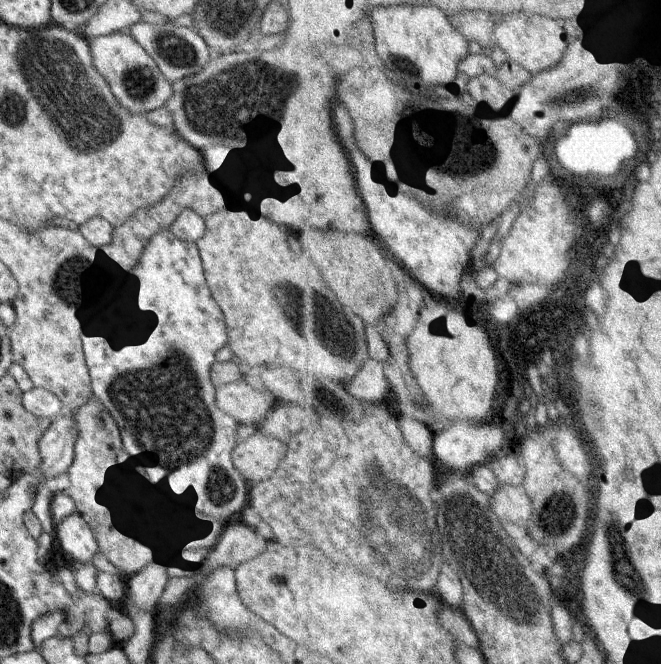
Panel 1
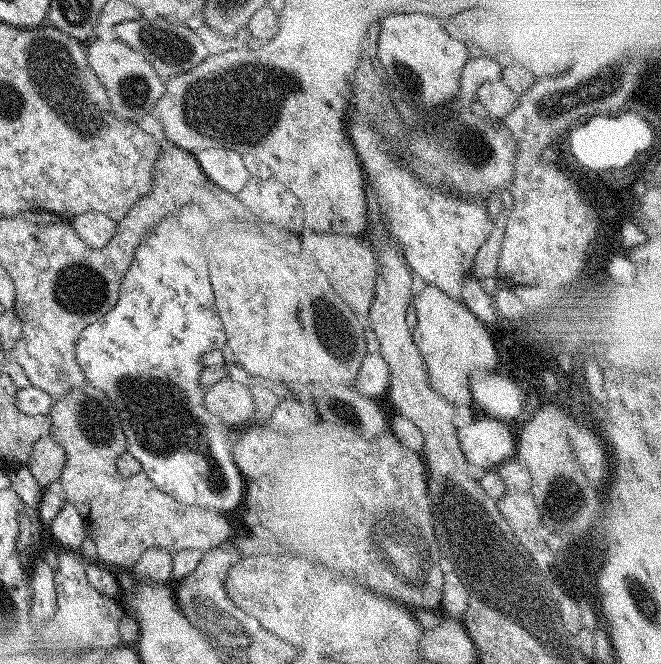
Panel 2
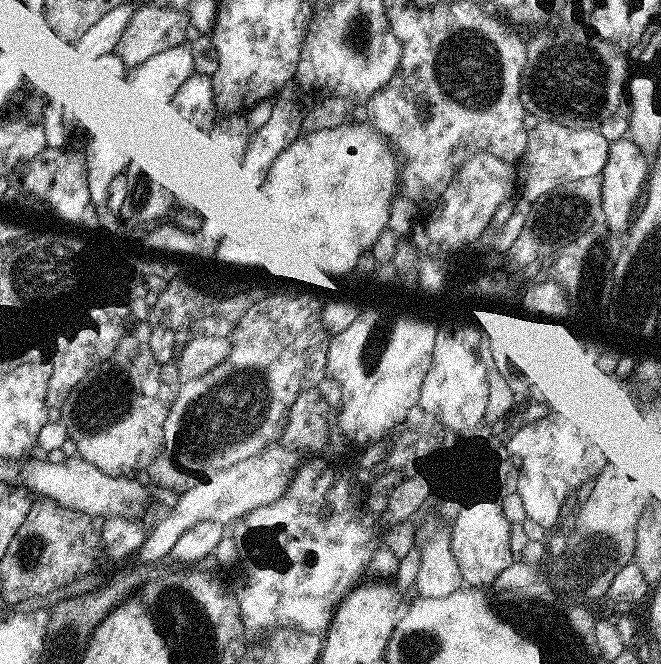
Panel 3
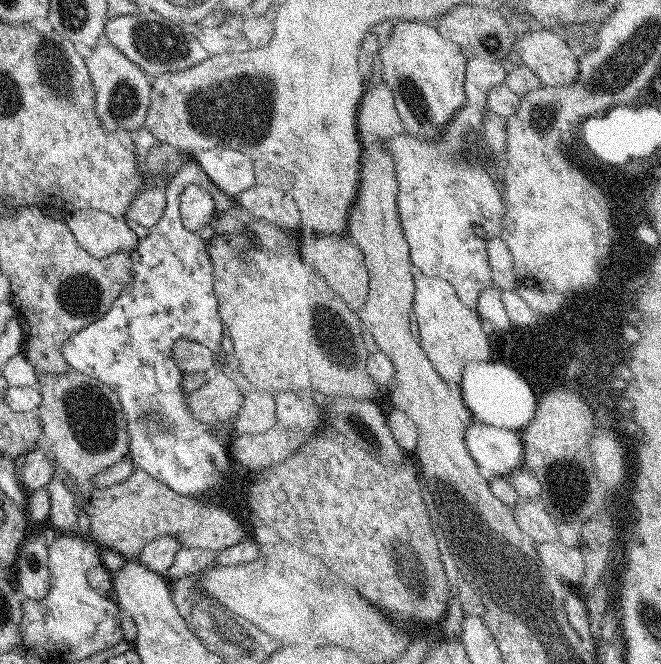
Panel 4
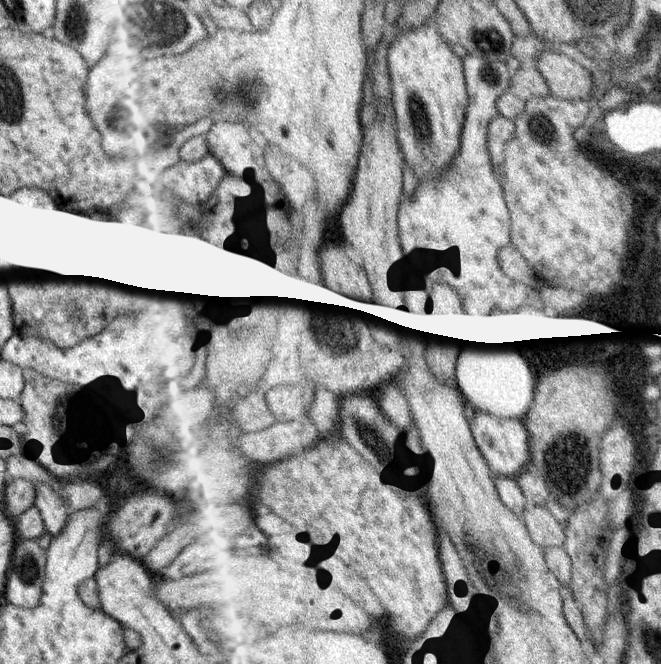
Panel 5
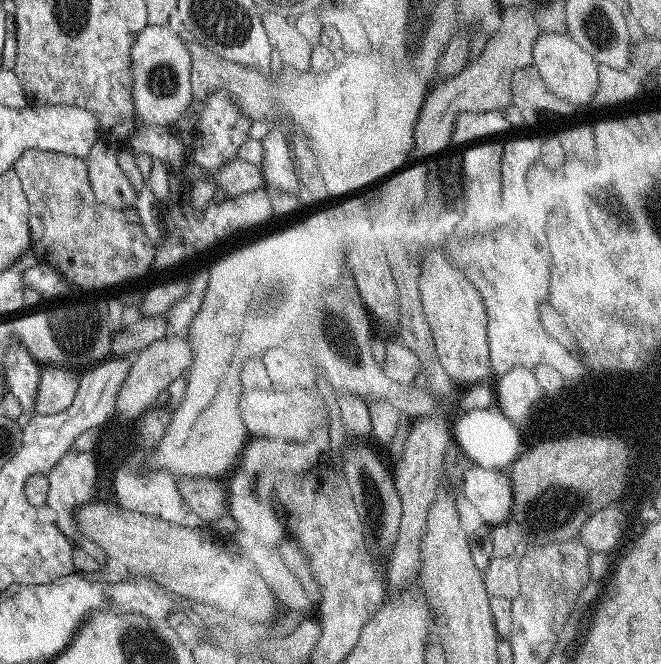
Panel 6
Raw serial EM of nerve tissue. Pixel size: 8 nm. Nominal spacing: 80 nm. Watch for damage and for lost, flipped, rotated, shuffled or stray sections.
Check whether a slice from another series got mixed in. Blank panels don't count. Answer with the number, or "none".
3

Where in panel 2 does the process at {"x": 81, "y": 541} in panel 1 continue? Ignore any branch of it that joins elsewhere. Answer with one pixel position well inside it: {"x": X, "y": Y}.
{"x": 67, "y": 525}

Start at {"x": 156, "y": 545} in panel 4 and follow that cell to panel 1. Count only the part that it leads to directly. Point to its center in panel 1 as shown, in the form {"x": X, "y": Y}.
{"x": 146, "y": 587}

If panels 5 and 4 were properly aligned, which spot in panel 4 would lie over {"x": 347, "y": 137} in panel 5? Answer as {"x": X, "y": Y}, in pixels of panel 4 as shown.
{"x": 345, "y": 143}

